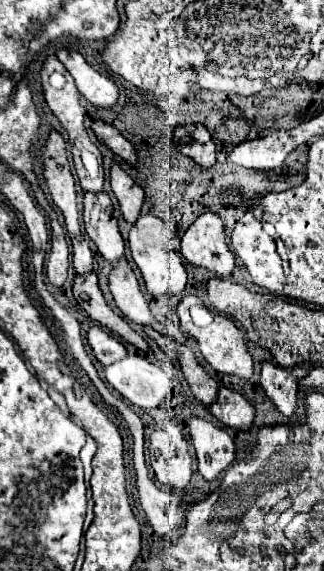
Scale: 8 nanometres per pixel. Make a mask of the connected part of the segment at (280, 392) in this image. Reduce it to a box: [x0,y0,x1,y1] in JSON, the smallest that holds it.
[260,362,308,418]

